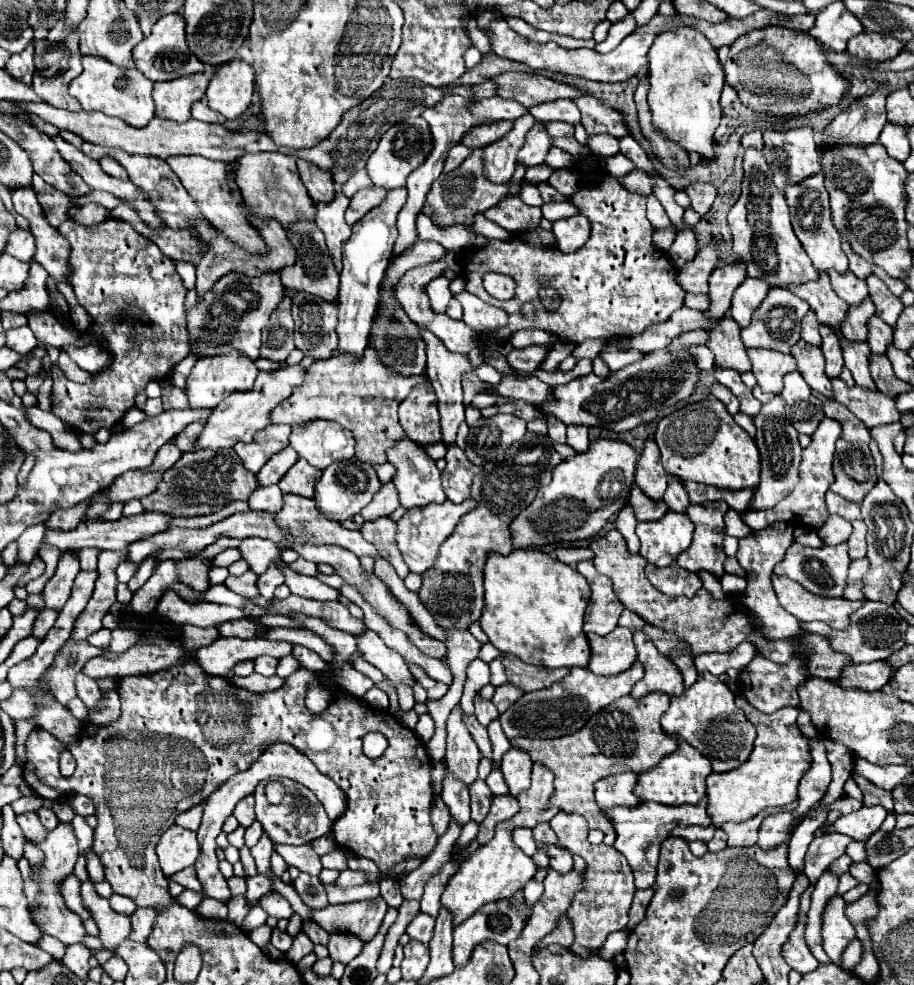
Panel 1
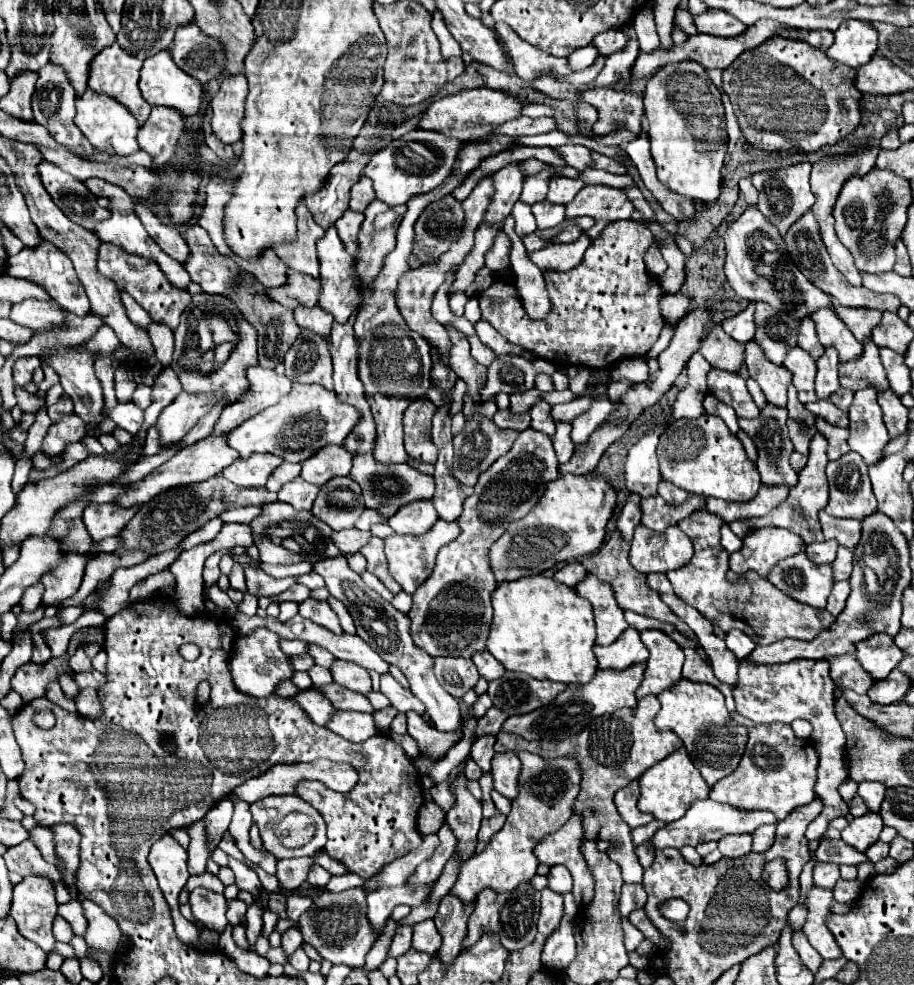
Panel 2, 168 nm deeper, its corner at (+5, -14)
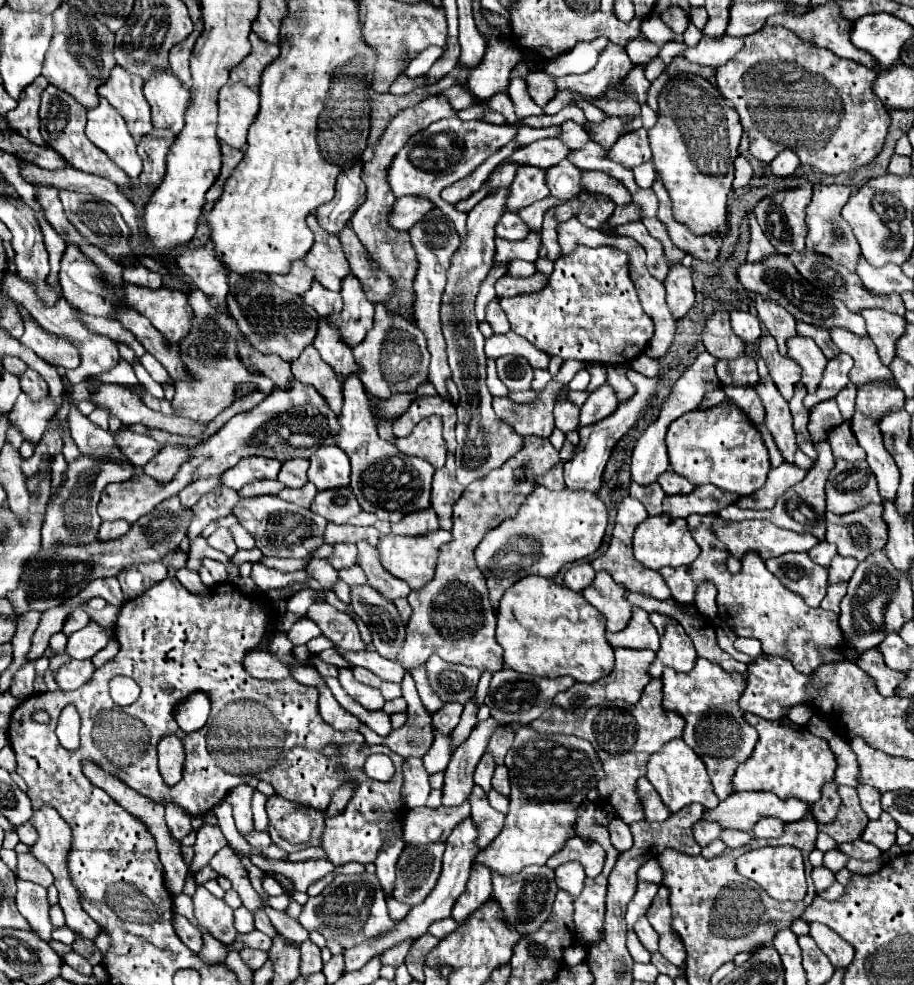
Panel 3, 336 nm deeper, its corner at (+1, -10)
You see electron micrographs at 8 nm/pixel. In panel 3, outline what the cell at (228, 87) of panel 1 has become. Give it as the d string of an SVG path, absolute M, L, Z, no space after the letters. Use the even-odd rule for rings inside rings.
M229 81L219 91L219 127L217 137L221 143L245 149L247 131L259 113L259 91L245 83Z

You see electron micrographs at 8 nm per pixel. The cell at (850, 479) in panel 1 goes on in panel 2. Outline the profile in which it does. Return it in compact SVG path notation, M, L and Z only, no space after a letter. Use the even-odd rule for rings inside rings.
M855 451L829 461L827 479L831 497L825 511L829 515L861 521L865 515L871 515L877 509L867 465Z

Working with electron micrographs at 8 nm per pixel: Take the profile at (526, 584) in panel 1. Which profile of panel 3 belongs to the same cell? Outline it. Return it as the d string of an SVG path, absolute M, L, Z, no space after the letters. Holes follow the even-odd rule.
M537 575L519 579L501 597L497 611L497 641L503 647L503 659L507 667L537 677L569 675L575 681L593 683L609 675L615 665L613 647L605 637L605 617L601 617L601 613L591 603L587 603L581 593L569 591L569 587L557 585L555 581Z

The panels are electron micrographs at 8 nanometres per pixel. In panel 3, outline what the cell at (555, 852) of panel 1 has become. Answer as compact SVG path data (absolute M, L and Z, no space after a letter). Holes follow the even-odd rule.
M569 861L555 869L555 881L557 881L559 889L567 891L571 897L577 897L583 889L585 871L577 861Z

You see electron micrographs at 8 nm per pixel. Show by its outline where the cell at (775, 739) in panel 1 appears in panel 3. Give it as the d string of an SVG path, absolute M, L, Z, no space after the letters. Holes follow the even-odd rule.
M753 713L745 715L747 723L751 723L759 733L759 743L753 755L737 767L733 777L735 791L771 791L781 799L797 797L805 799L807 803L815 803L821 799L823 785L833 781L837 761L829 743L821 737L815 737L807 731L807 727L795 725L793 721L779 719L767 721Z

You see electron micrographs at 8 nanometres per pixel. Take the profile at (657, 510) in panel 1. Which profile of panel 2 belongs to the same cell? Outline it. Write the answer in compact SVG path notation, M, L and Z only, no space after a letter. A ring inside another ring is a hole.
M657 495L657 497L647 497L647 499L641 499L641 525L657 531L657 533L663 533L669 525L675 525L677 521L685 519L685 515L691 515L693 511L699 511L701 509L701 495L691 495L689 497L689 503L681 505L681 507L669 507L663 503L663 499Z

